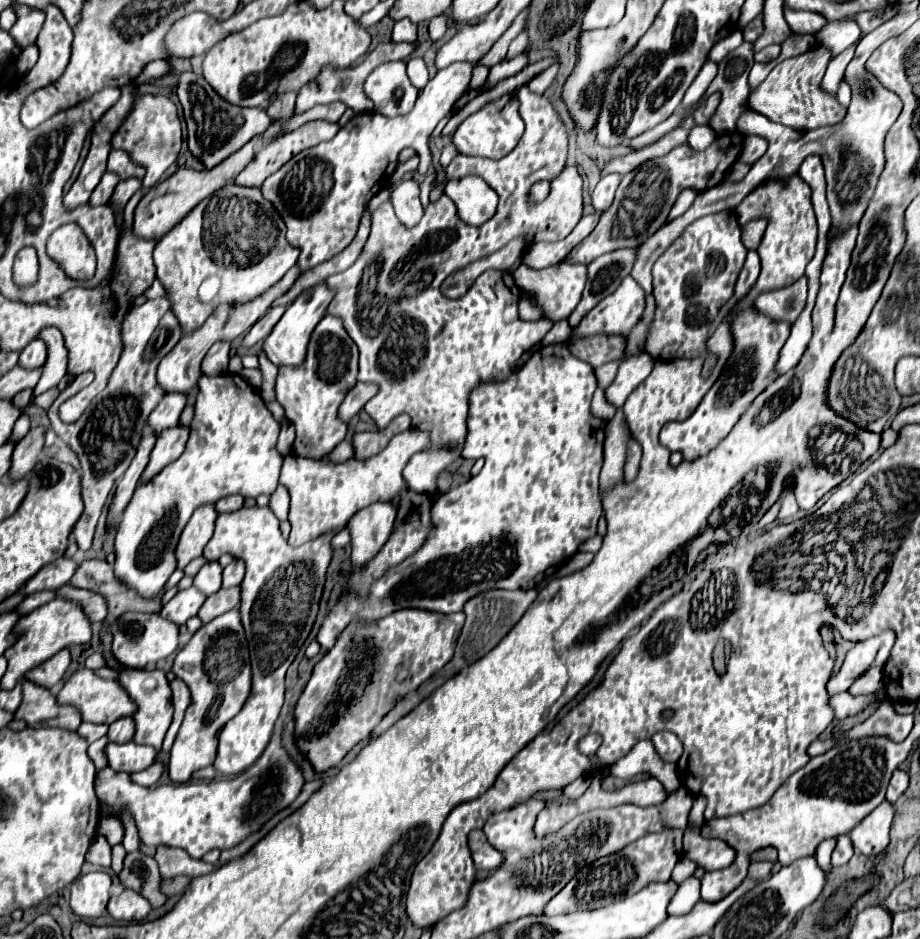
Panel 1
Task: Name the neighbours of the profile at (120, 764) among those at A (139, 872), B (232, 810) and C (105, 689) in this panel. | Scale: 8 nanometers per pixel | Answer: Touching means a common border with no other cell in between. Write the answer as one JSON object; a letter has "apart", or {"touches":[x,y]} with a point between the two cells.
{"A":"apart","B":{"touches":[118,771]},"C":"apart"}

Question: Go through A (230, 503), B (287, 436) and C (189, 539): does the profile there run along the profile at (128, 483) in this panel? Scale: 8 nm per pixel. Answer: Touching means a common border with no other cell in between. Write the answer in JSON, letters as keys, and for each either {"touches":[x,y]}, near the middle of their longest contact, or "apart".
{"A":"apart","B":"apart","C":"apart"}

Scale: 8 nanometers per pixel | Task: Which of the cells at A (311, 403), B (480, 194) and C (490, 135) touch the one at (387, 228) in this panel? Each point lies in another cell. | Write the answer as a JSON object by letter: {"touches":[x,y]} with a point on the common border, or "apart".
{"A":{"touches":[351,339]},"B":{"touches":[457,208]},"C":{"touches":[517,142]}}

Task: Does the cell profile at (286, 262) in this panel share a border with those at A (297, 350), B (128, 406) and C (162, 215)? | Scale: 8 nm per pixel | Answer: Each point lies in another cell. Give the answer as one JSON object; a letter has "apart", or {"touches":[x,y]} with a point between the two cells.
{"A":"apart","B":{"touches":[169,302]},"C":{"touches":[187,214]}}

